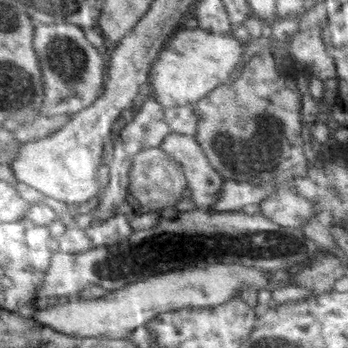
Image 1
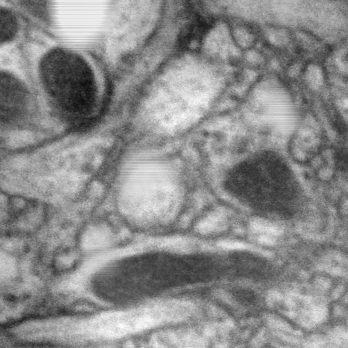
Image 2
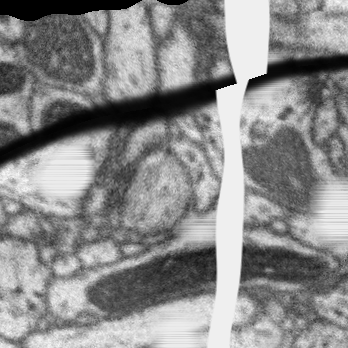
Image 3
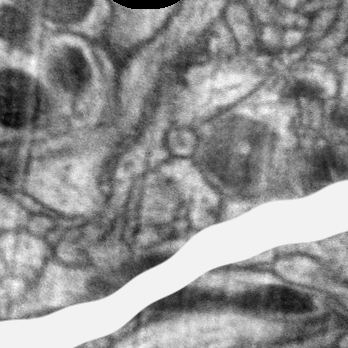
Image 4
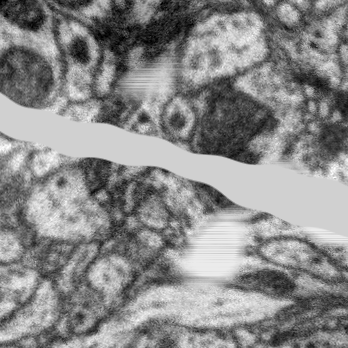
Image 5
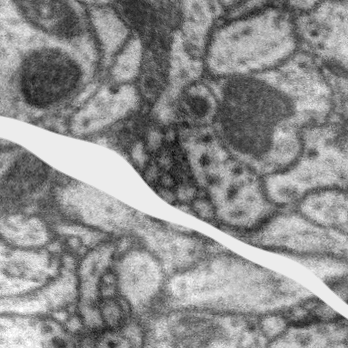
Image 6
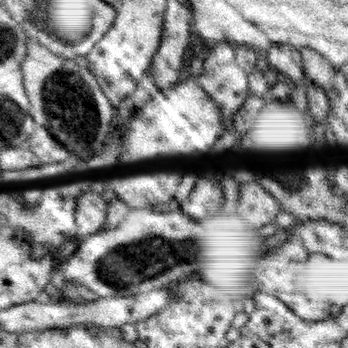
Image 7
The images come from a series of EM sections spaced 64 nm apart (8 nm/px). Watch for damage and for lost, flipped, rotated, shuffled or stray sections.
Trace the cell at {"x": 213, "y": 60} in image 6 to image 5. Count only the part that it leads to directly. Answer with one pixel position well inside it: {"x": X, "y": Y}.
{"x": 226, "y": 43}

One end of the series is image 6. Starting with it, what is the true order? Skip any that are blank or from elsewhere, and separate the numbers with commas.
6, 5, 4, 1, 3, 2, 7

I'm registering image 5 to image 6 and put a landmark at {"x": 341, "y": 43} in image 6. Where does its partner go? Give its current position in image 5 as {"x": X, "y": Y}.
{"x": 318, "y": 58}

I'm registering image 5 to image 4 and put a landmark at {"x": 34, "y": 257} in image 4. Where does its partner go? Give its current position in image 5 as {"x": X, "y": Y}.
{"x": 27, "y": 283}

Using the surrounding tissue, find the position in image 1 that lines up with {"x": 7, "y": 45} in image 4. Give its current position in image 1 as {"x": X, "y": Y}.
{"x": 3, "y": 39}

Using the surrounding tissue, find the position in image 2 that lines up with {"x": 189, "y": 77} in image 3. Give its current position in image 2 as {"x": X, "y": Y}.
{"x": 185, "y": 30}

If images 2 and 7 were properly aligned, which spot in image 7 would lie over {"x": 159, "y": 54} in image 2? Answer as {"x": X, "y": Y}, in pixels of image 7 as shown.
{"x": 161, "y": 76}

